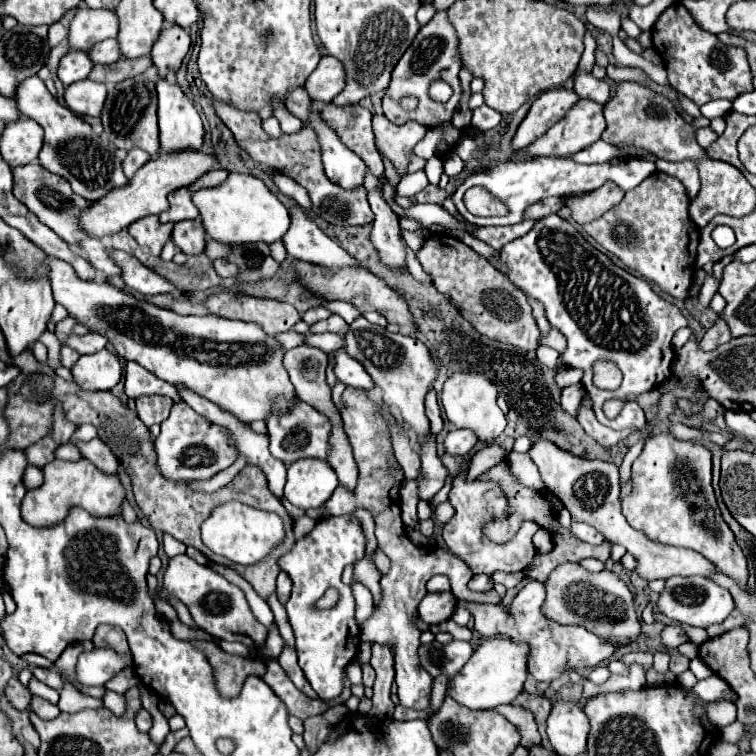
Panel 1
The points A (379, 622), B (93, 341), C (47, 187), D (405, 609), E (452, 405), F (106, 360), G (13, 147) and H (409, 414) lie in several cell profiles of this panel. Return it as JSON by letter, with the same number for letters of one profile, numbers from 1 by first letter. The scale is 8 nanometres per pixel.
{"A":1,"B":2,"C":3,"D":1,"E":4,"F":5,"G":6,"H":7}

